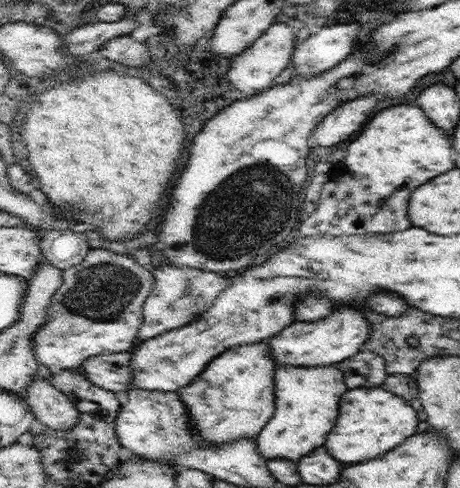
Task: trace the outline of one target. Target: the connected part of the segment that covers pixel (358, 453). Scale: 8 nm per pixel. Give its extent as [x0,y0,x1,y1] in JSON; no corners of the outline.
[327,386,417,463]

